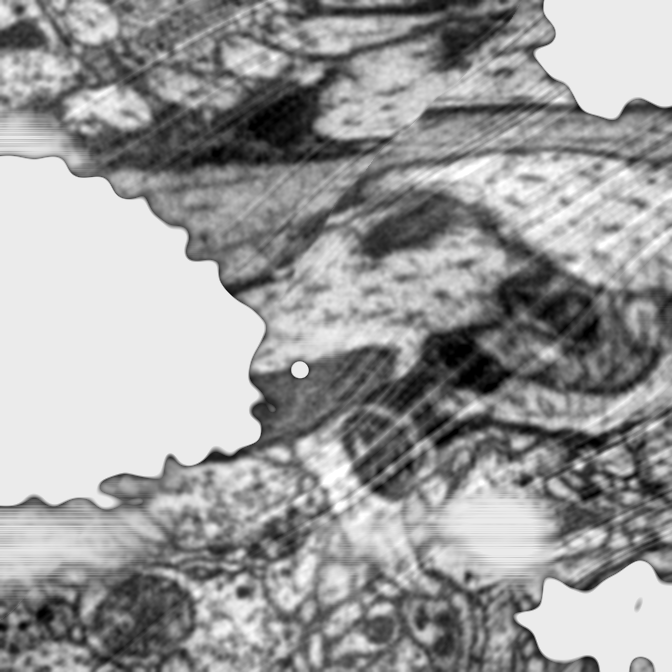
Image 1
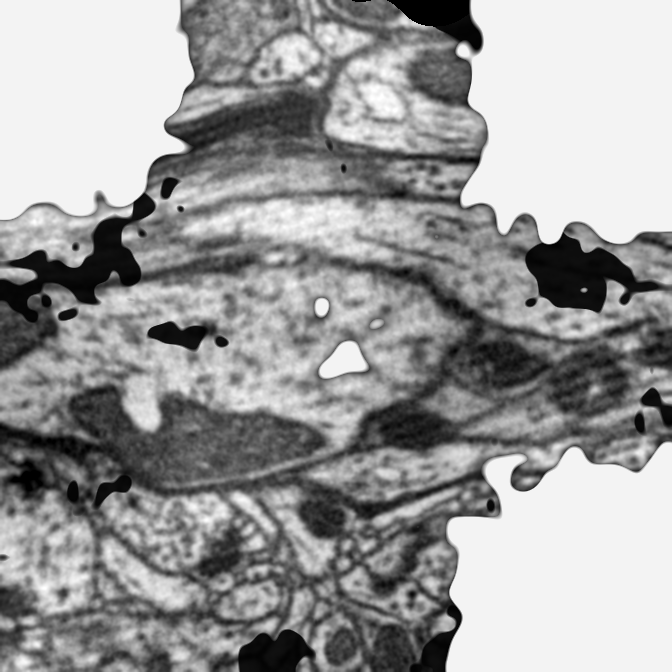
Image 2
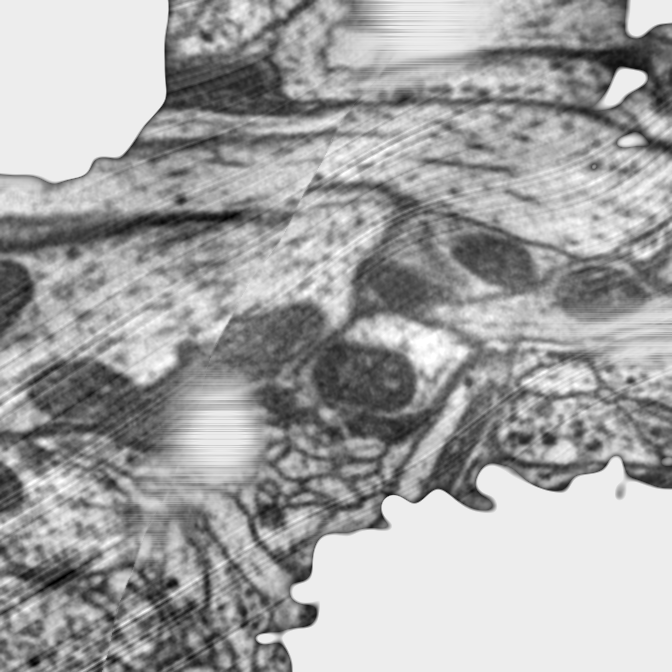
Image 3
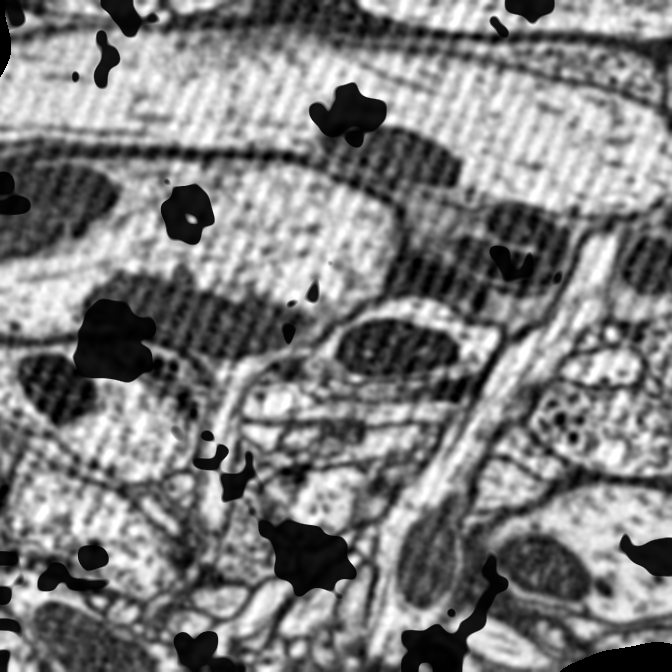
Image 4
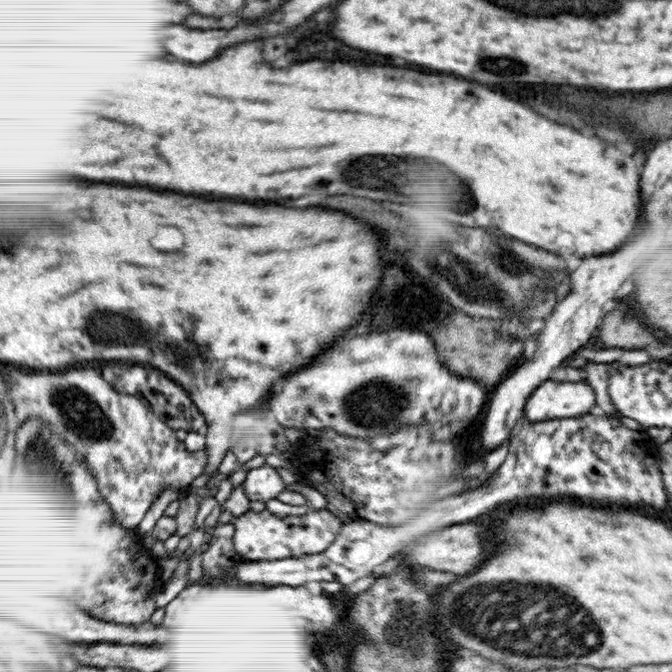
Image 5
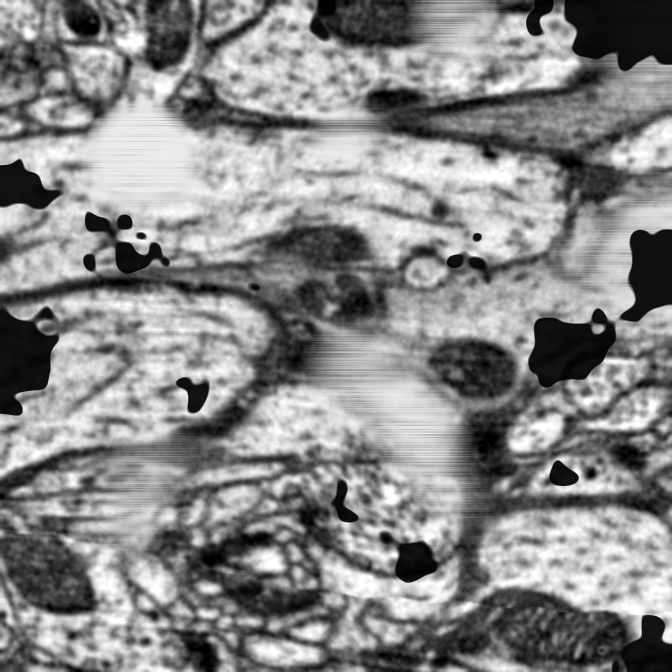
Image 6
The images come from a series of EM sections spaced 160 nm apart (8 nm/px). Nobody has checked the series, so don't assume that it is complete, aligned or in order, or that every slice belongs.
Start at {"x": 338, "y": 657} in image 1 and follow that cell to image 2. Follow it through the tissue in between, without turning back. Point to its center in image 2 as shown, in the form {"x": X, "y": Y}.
{"x": 336, "y": 647}

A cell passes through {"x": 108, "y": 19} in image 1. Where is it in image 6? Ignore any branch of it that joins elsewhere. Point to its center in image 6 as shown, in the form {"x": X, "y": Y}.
{"x": 98, "y": 69}

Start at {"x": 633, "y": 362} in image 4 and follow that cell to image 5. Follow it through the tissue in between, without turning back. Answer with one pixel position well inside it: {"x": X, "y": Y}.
{"x": 549, "y": 400}

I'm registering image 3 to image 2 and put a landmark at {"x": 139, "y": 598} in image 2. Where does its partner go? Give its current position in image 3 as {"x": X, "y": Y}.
{"x": 199, "y": 520}

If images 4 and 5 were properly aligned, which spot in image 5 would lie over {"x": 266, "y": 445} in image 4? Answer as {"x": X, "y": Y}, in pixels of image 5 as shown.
{"x": 251, "y": 485}

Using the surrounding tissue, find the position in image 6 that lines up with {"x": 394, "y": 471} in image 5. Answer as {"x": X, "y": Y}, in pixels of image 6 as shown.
{"x": 403, "y": 513}

